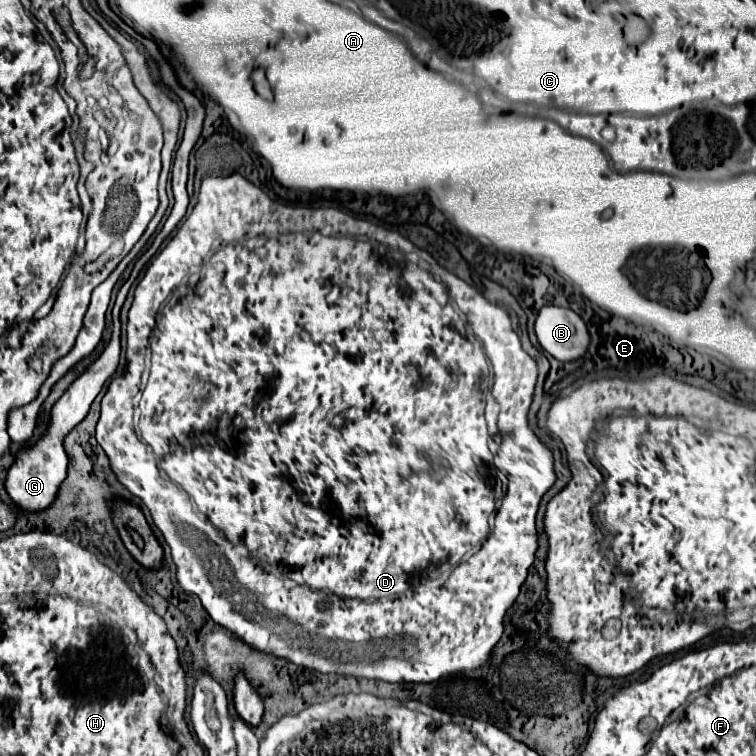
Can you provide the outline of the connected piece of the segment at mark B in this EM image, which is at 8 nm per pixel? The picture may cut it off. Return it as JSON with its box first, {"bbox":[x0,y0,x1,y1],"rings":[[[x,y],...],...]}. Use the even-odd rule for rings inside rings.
{"bbox":[535,305,591,363],"rings":[[[555,305],[539,311],[535,333],[541,347],[563,363],[583,357],[591,341],[583,319],[575,311]]]}

